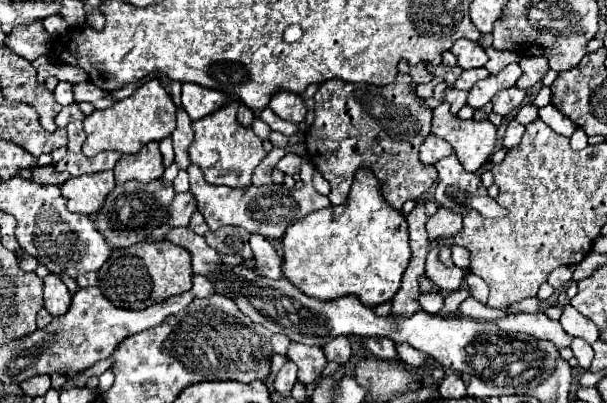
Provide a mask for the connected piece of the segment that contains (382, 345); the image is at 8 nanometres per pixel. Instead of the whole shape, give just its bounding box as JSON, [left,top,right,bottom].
[362,337,396,359]

